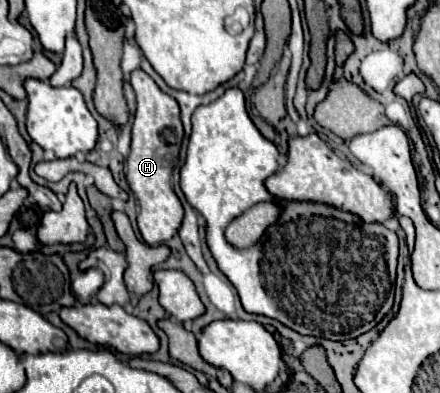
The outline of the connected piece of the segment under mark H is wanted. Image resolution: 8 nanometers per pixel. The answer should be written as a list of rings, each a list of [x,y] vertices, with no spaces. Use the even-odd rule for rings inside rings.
[[[134,69],[130,75],[130,83],[134,87],[138,107],[132,123],[132,145],[126,157],[126,179],[134,197],[140,203],[138,229],[142,239],[148,245],[160,245],[178,231],[184,217],[184,209],[170,187],[172,171],[178,163],[184,129],[176,101],[170,95],[162,93],[150,75],[146,75],[142,69]]]

